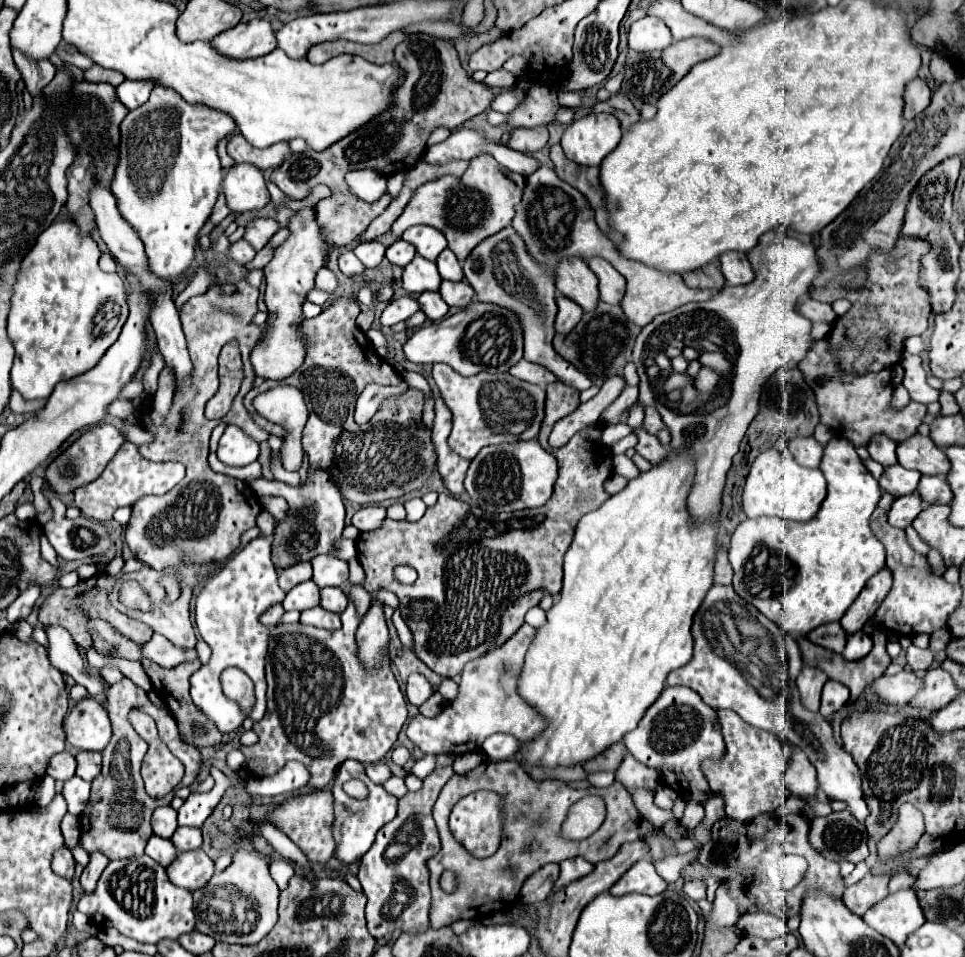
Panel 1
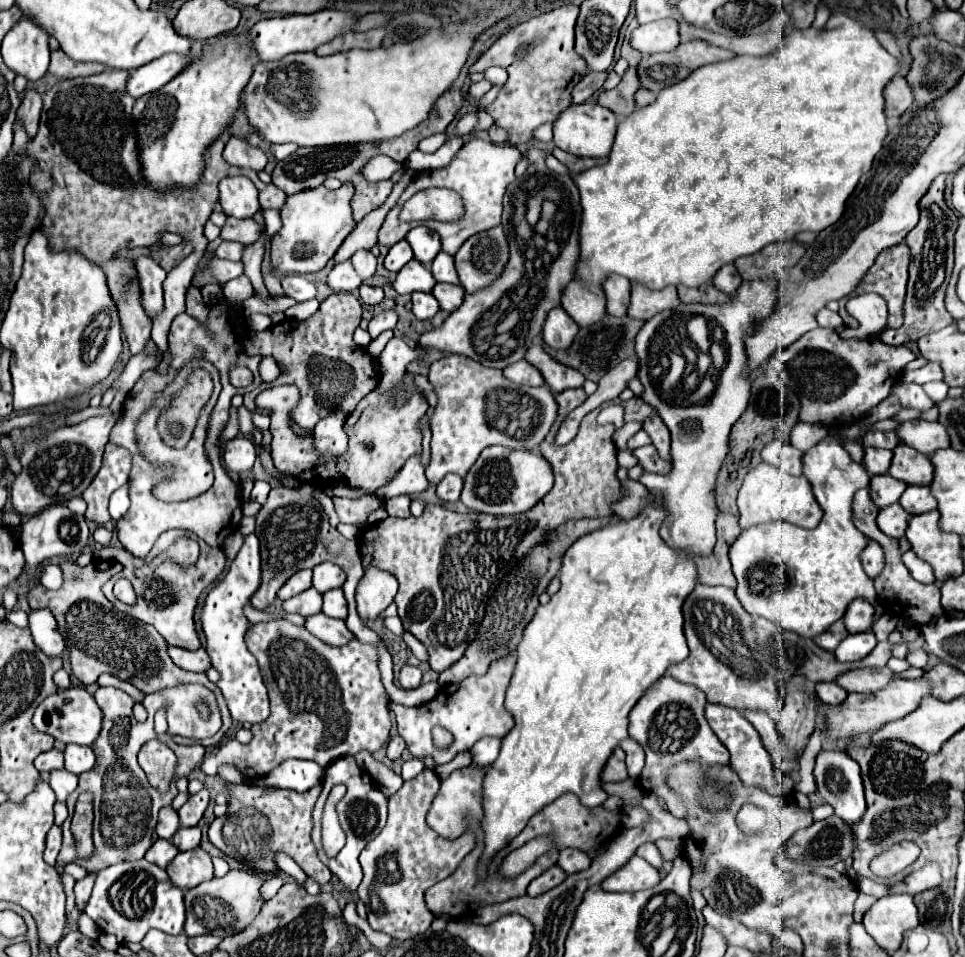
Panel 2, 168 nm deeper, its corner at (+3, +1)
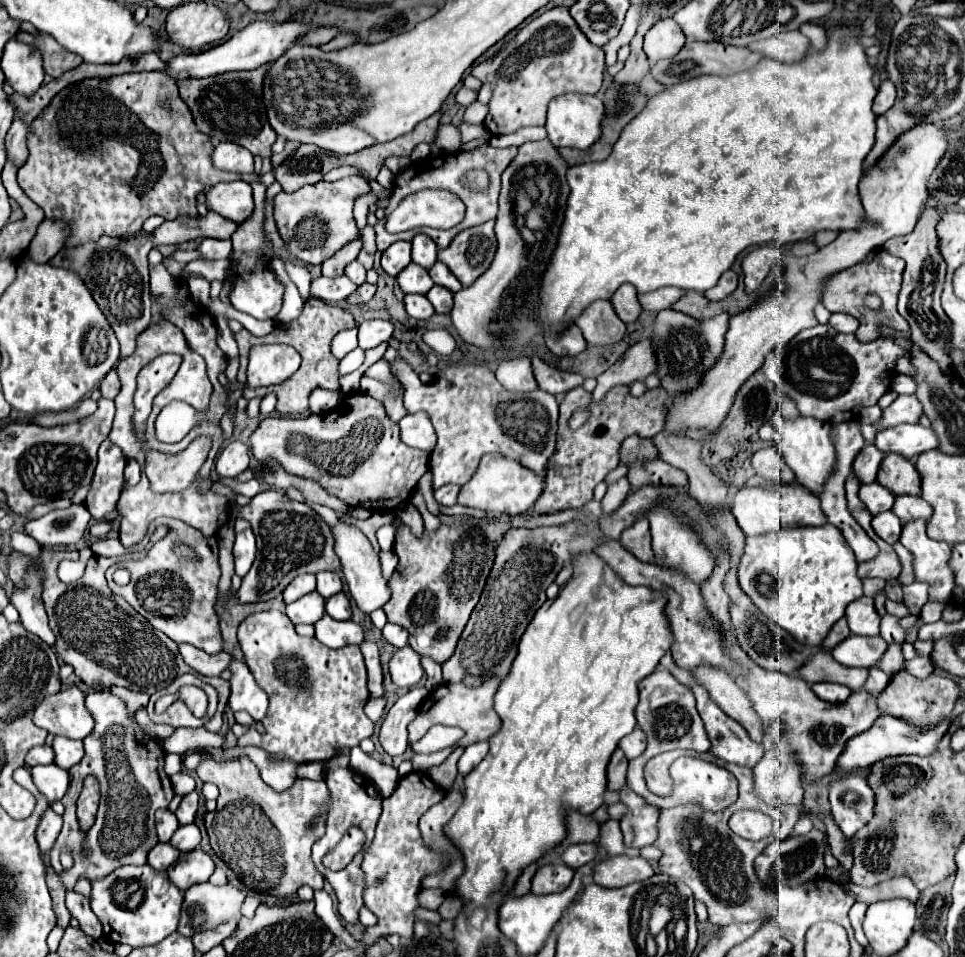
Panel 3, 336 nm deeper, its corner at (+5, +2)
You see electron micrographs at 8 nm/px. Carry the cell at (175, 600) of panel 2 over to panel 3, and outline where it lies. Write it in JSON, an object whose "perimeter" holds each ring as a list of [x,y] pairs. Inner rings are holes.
{"perimeter":[[[170,521],[170,533],[158,541],[144,559],[140,561],[124,561],[112,565],[106,571],[108,585],[114,595],[124,597],[146,621],[150,621],[156,629],[166,633],[176,643],[190,643],[206,653],[222,651],[222,637],[218,629],[218,617],[214,613],[214,603],[218,595],[218,547],[212,541],[206,541],[202,533],[182,521]],[[176,543],[184,543],[194,549],[196,559],[178,557],[174,551]],[[116,569],[130,571],[130,583],[126,587],[118,587],[112,581],[112,573]]]}

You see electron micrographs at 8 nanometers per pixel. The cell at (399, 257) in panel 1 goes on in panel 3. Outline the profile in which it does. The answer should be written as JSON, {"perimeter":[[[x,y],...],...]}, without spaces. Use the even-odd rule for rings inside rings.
{"perimeter":[[[396,241],[382,253],[382,269],[392,277],[396,277],[410,261],[410,241]]]}

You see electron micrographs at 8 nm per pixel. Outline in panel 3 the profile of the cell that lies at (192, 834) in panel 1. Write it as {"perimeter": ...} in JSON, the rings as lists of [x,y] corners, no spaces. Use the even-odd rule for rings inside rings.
{"perimeter":[[[192,823],[192,825],[182,825],[176,833],[174,833],[174,837],[170,839],[170,843],[178,849],[178,851],[182,851],[182,853],[186,853],[186,851],[194,851],[198,845],[200,845],[200,829]]]}

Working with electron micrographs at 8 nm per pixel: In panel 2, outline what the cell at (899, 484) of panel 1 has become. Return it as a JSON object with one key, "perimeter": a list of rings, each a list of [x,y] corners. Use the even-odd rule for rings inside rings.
{"perimeter":[[[880,474],[880,476],[872,476],[870,478],[870,498],[878,508],[886,508],[894,502],[900,500],[902,492],[906,490],[906,484],[892,478],[890,474]]]}

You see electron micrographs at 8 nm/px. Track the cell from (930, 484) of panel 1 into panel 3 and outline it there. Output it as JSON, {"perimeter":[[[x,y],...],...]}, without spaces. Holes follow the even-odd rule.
{"perimeter":[[[898,495],[892,511],[900,517],[902,523],[932,517],[932,507],[920,495]]]}

